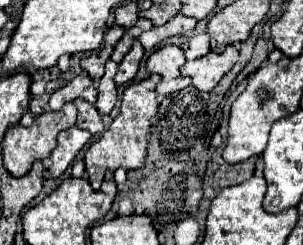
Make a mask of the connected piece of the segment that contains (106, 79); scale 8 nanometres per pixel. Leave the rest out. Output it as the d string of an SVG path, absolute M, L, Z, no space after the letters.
M107 60L107 64L105 64L105 74L103 74L103 78L99 80L99 86L97 86L99 98L97 98L95 106L97 106L103 114L109 114L109 112L113 110L115 102L117 102L117 84L115 84L115 80L113 80L113 76L115 76L115 72L117 72L117 66L119 66L117 62Z

